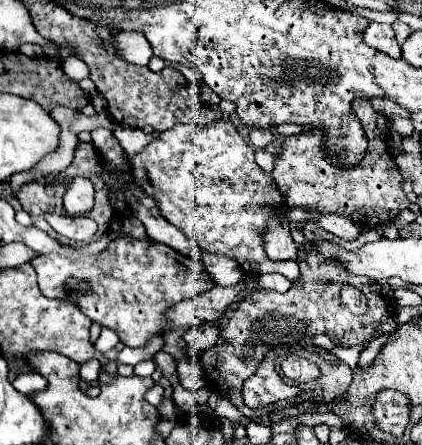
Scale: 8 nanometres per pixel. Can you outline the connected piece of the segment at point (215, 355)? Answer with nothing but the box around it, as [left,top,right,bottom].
[198,242,396,402]

